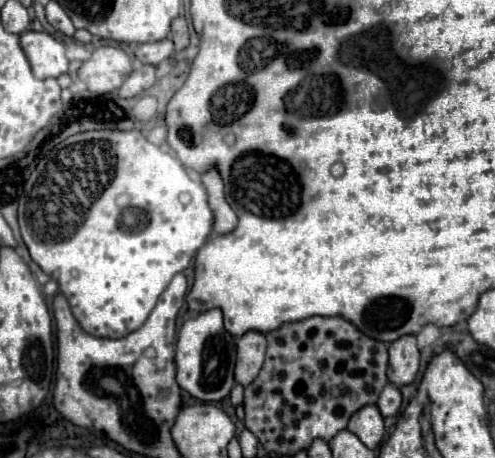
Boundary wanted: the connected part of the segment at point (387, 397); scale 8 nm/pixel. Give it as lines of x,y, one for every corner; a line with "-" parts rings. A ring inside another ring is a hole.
387,384
379,396
379,402
377,402
377,408
381,412
383,418
387,416
395,416
401,408
401,392
397,390
397,386
393,384

